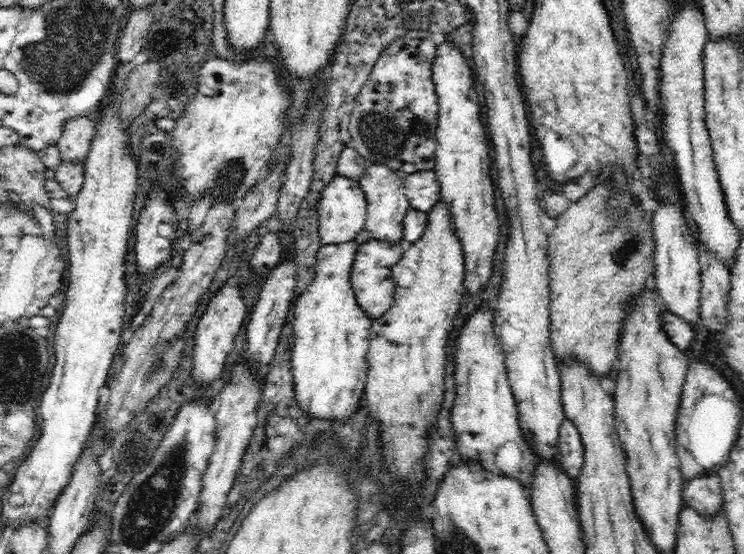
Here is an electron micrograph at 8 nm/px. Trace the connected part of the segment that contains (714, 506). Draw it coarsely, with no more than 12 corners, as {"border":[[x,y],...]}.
{"border":[[718,474],[692,477],[683,500],[706,517],[723,506]]}

